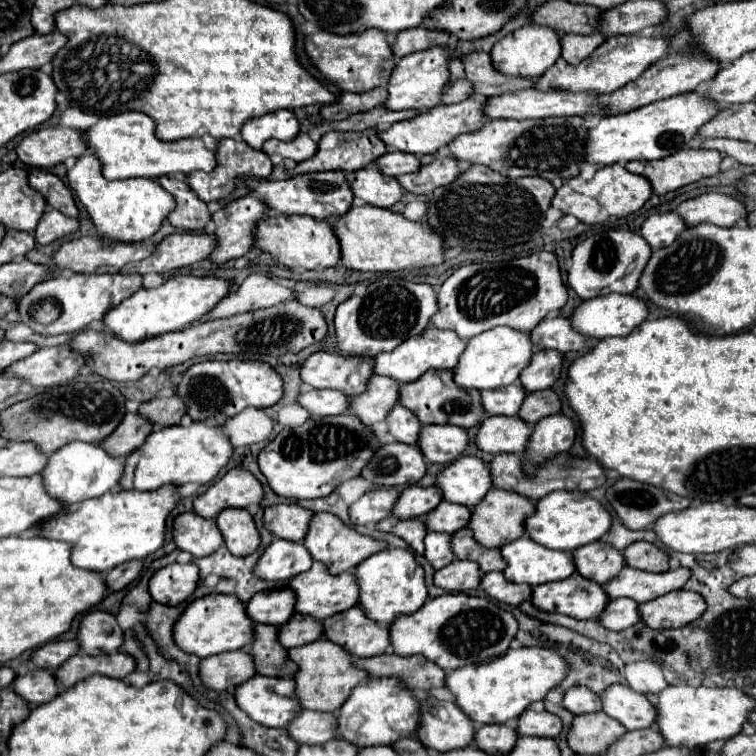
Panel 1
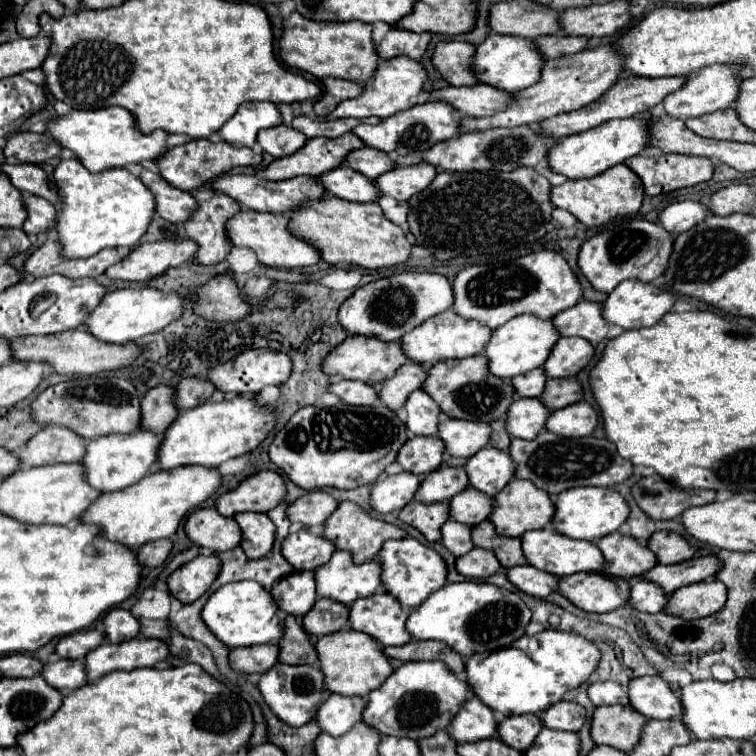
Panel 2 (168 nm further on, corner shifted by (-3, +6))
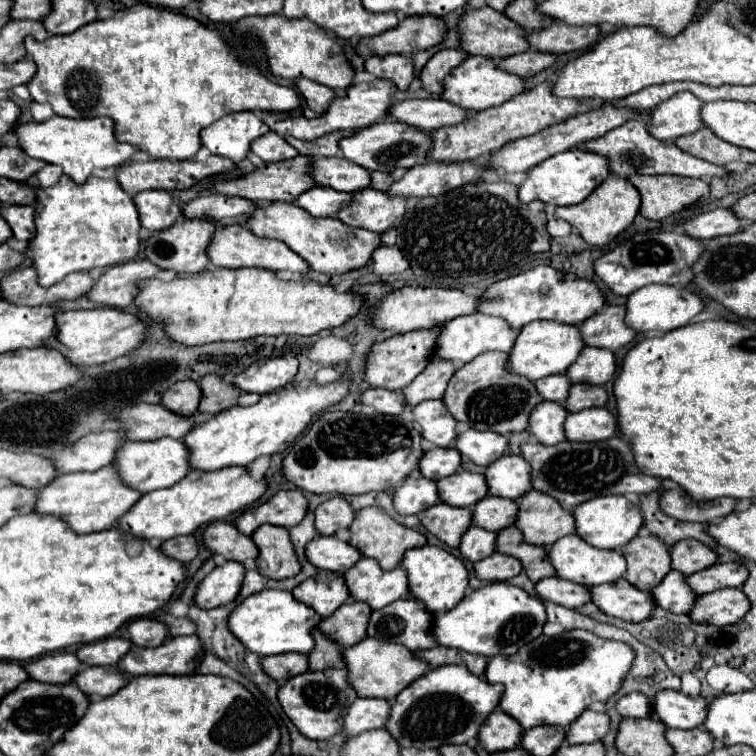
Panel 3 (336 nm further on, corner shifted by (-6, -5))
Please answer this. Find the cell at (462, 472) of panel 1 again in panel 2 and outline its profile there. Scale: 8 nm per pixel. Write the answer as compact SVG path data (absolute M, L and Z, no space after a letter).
M484 447L476 455L472 455L466 461L464 471L468 475L468 485L480 489L488 497L494 497L514 477L510 455L492 447Z

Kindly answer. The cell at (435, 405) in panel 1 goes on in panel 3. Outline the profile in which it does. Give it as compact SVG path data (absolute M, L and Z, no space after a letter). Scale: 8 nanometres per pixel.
M487 352L467 362L453 374L443 402L447 410L455 416L455 420L469 422L469 426L475 430L491 430L501 434L523 432L527 428L533 408L543 398L529 378L507 370L507 360L509 354Z

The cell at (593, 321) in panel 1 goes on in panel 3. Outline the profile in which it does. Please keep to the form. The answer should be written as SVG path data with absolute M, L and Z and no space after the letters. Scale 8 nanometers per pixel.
M649 284L647 288L639 288L639 292L633 292L627 302L627 326L631 326L637 332L651 332L661 330L669 332L679 326L689 324L697 314L701 314L705 308L705 302L701 294L697 294L691 288L675 288L669 284Z

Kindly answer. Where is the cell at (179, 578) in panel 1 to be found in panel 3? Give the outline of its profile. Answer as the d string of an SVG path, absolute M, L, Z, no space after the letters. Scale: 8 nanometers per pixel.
M225 562L217 566L197 588L195 604L199 608L217 608L237 598L241 582L245 578L245 566L239 562Z

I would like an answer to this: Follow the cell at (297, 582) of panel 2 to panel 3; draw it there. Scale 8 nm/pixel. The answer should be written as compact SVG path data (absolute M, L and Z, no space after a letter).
M319 570L315 576L299 584L293 590L293 596L297 600L303 600L303 604L315 608L315 612L319 612L323 618L327 618L351 598L351 592L345 584L343 574Z

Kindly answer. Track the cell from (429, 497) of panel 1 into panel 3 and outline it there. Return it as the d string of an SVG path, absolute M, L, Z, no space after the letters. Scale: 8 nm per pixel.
M461 470L457 474L451 474L439 480L437 484L439 484L441 500L451 506L471 508L481 498L487 496L487 480L483 474L477 474L477 472Z

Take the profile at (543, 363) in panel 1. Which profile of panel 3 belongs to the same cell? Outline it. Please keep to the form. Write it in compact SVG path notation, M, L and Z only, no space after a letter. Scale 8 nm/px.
M583 348L579 360L565 372L573 384L607 384L617 370L615 356L605 348Z

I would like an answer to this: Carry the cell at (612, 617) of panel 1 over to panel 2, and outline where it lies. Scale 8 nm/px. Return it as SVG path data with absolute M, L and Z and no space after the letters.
M634 581L630 589L628 605L640 613L660 613L666 605L666 593L650 581Z

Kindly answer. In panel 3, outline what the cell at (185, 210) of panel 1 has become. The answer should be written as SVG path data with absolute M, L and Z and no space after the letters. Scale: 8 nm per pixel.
M165 190L139 192L133 196L133 202L139 212L139 222L147 230L159 232L181 218L181 208L171 202L171 194Z

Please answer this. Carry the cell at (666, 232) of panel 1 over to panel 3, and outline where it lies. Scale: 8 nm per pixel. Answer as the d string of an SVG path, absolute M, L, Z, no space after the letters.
M715 208L711 212L703 212L693 220L683 224L685 232L699 240L711 240L715 236L737 234L743 230L741 218L731 208Z

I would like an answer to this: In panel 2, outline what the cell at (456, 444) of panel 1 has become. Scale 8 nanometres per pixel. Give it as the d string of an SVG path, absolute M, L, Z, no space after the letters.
M446 419L438 425L438 437L444 441L450 457L472 457L490 441L490 425L462 419Z

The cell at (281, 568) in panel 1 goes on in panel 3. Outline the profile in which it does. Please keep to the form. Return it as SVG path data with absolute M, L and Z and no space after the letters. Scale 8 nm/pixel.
M317 536L307 544L305 554L317 568L339 574L347 572L361 558L361 552L357 548L353 548L349 542L339 540L337 536Z

